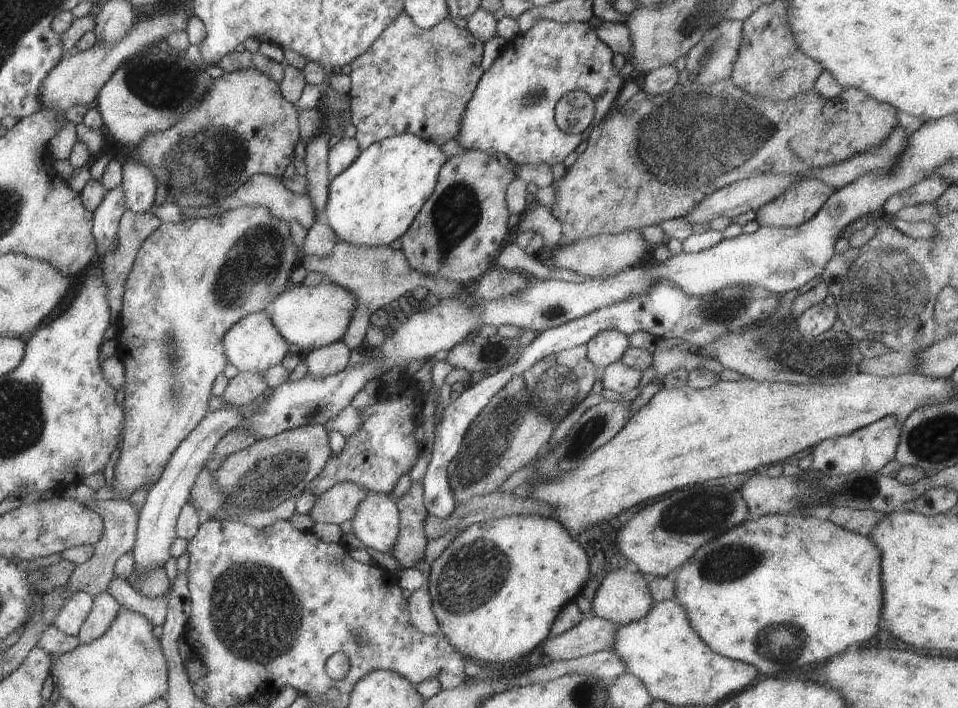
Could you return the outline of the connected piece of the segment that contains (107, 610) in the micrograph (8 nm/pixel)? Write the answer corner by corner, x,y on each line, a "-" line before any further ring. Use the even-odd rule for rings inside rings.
108,590
96,594
92,610
84,620
79,633
80,644
87,644
93,642
96,638
100,638
110,628
118,610
120,610
120,604

